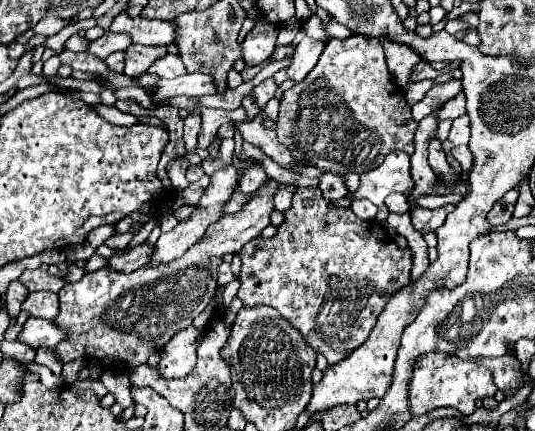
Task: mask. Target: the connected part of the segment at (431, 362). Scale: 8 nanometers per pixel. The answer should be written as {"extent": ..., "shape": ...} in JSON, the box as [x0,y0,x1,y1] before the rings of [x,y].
{"extent":[409,351,497,415],"shape":[[[433,351],[415,359],[413,377],[409,381],[409,409],[413,415],[425,415],[439,407],[453,407],[463,415],[471,415],[475,411],[477,399],[493,397],[495,393],[497,387],[493,383],[493,373],[485,365],[475,365],[449,353]]]}

